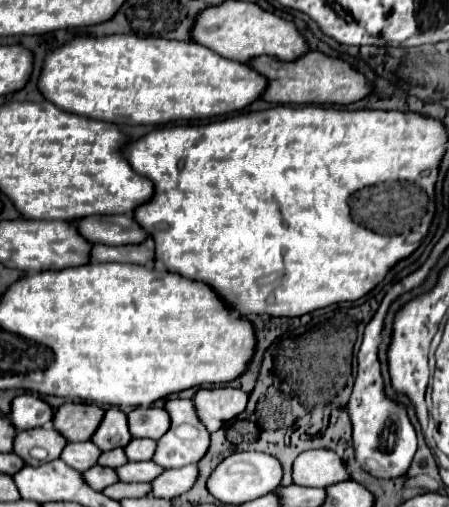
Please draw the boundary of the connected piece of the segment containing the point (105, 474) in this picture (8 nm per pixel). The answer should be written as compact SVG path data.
M95 465L93 469L85 471L85 481L89 481L89 485L93 485L93 489L103 491L105 487L109 487L109 485L117 483L117 481L119 481L119 477L117 477L117 471L115 471L115 469Z

